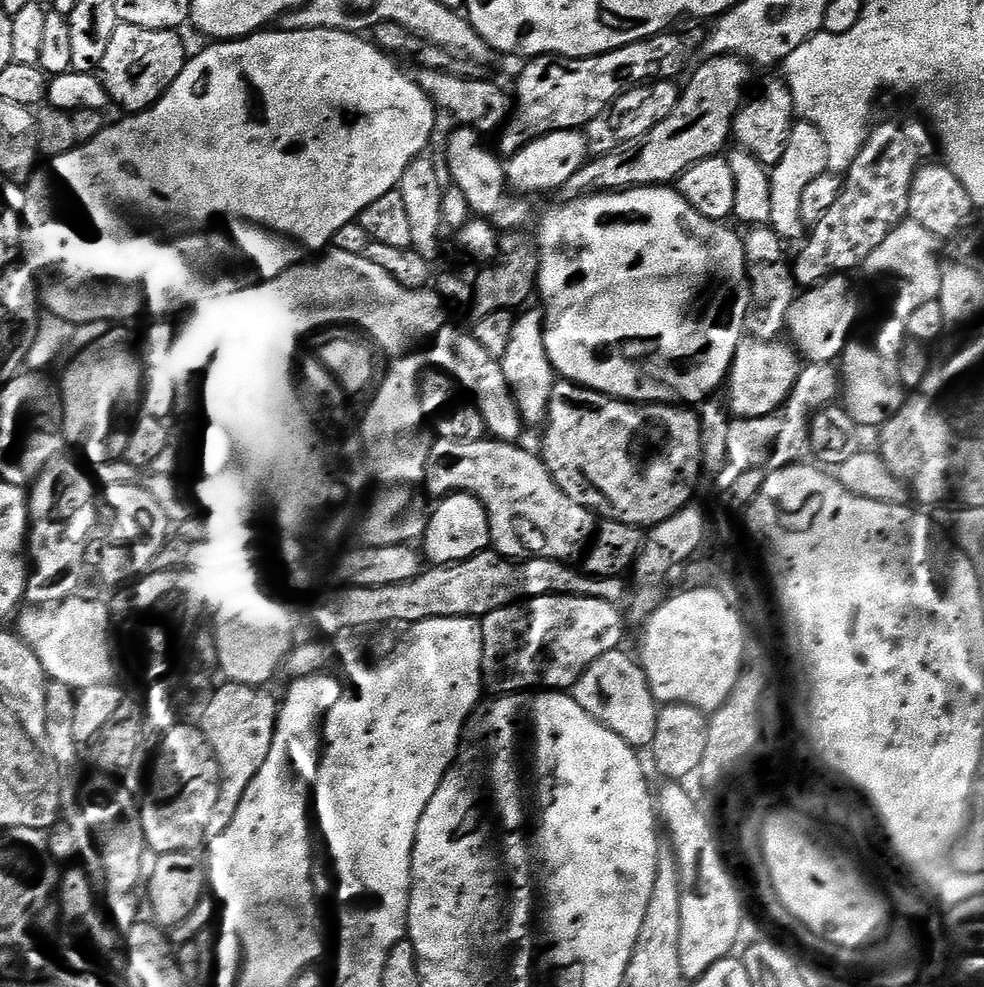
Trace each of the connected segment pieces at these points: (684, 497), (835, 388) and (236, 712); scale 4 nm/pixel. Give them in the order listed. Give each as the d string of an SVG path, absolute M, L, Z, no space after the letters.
M561 379L552 391L542 431L544 445L538 452L546 470L550 470L566 498L574 498L578 506L586 506L597 517L651 530L655 524L674 518L674 514L693 503L695 496L692 495L700 484L704 459L700 418L691 407L677 403L641 404L618 400L605 392L595 392L592 388Z
M805 363L800 369L800 377L790 390L786 402L778 410L770 414L762 414L762 418L732 418L726 450L728 451L727 467L733 473L763 468L785 468L791 464L799 464L809 455L808 425L819 412L823 412L829 404L841 395L842 376L835 363Z
M231 682L221 685L220 689L217 687L207 697L209 700L205 702L204 713L198 721L200 733L211 746L220 767L220 793L214 806L214 818L210 820L208 827L212 836L222 834L222 830L226 830L230 822L234 822L234 814L238 814L238 805L242 802L242 794L246 794L246 786L250 786L254 774L262 770L266 754L270 754L278 715L277 697L272 697L263 687L255 688Z

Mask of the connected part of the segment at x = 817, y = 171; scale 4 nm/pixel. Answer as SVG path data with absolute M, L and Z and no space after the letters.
M797 119L790 130L790 138L786 142L786 154L782 154L782 162L770 168L770 227L785 242L800 242L806 236L806 218L802 214L802 193L806 186L829 171L826 138L809 120Z

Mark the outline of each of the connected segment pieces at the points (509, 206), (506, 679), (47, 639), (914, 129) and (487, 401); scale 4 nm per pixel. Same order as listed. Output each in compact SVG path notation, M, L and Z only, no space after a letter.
M460 126L455 130L457 132L448 140L448 172L452 175L451 183L460 188L462 194L466 194L466 202L470 202L473 213L477 217L487 218L497 229L503 230L507 224L524 226L520 224L528 220L528 204L524 201L527 199L513 194L506 187L506 168L501 157L484 145L485 137L475 128Z
M543 596L521 600L519 604L502 606L480 620L482 626L482 678L484 687L496 696L528 694L536 689L570 690L582 674L602 654L621 647L624 640L624 615L619 608L602 602L602 598L581 596Z
M77 594L59 604L28 607L19 613L18 635L38 654L49 681L79 690L117 679L116 656L112 653L112 616L102 601L87 600L83 594Z
M900 116L897 120L884 120L881 124L871 125L862 150L858 150L858 158L854 158L848 171L843 173L843 184L838 198L813 223L816 224L813 228L811 225L806 239L799 245L800 253L791 261L792 273L801 289L812 288L832 276L851 273L851 268L856 268L859 264L861 267L885 237L892 233L897 225L904 223L908 215L910 182L914 180L916 171L923 164L929 163L935 157L932 155L937 155L938 152L933 129L917 116Z
M445 326L438 329L435 336L431 337L427 348L428 360L432 363L429 365L451 376L457 385L471 397L477 410L482 414L487 435L491 439L509 442L521 439L520 431L525 431L526 425L520 419L520 411L514 402L500 361L497 357L486 354L486 349L477 342L471 331L463 332L460 328Z

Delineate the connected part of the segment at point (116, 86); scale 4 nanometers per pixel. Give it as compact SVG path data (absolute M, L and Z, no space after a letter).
M121 22L114 30L114 38L110 38L110 47L106 49L98 69L109 97L132 114L157 104L190 59L190 52L184 49L184 40L180 35L179 31L171 28L150 30L146 26Z

